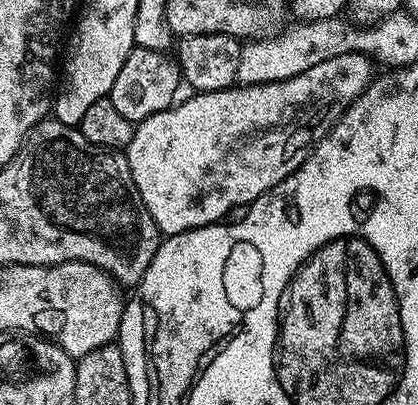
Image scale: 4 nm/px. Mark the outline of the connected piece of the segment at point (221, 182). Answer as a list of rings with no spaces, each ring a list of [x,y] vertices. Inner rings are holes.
[[[341,54],[292,77],[293,82],[300,82],[300,92],[304,92],[300,94],[300,102],[314,102],[316,106],[302,108],[302,112],[306,112],[304,120],[308,124],[308,132],[304,128],[302,134],[296,134],[300,140],[292,138],[288,144],[280,142],[278,146],[270,146],[270,150],[266,148],[266,162],[242,164],[238,160],[242,148],[236,148],[242,146],[242,138],[228,128],[232,124],[214,122],[212,118],[212,100],[228,98],[232,102],[240,102],[237,88],[207,94],[195,93],[190,96],[194,98],[187,102],[179,101],[170,109],[156,112],[137,123],[124,153],[134,181],[134,192],[143,210],[149,214],[150,221],[163,235],[169,236],[221,223],[233,206],[249,207],[261,196],[258,190],[263,194],[268,193],[292,172],[296,172],[304,160],[308,160],[320,140],[369,89],[375,77],[374,68],[375,63],[365,54]]]

